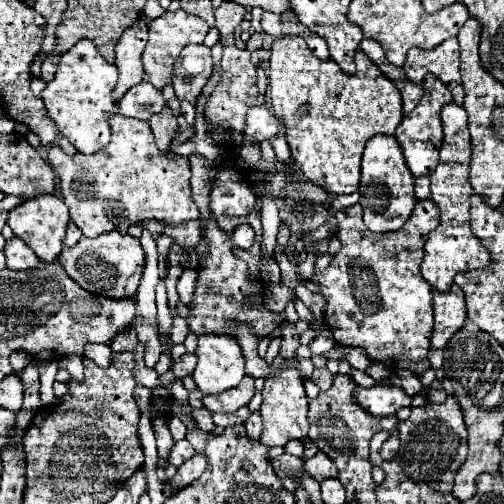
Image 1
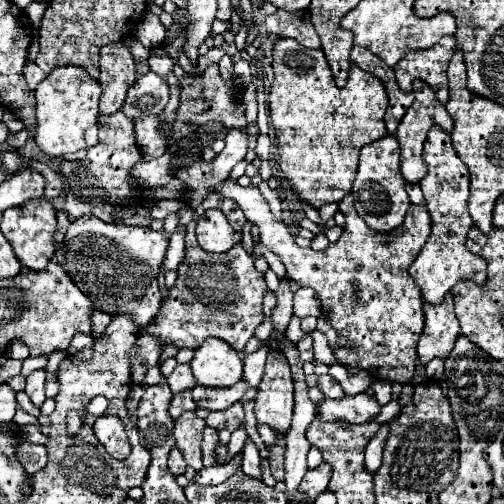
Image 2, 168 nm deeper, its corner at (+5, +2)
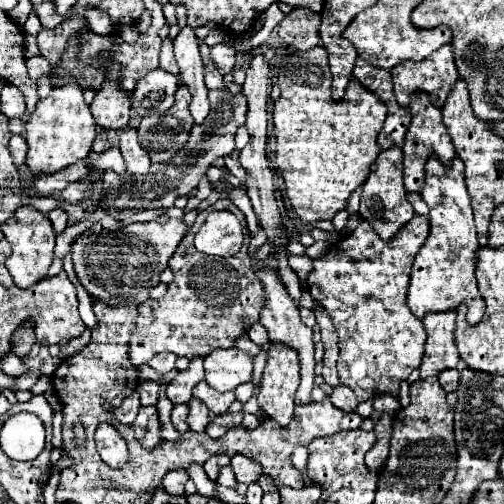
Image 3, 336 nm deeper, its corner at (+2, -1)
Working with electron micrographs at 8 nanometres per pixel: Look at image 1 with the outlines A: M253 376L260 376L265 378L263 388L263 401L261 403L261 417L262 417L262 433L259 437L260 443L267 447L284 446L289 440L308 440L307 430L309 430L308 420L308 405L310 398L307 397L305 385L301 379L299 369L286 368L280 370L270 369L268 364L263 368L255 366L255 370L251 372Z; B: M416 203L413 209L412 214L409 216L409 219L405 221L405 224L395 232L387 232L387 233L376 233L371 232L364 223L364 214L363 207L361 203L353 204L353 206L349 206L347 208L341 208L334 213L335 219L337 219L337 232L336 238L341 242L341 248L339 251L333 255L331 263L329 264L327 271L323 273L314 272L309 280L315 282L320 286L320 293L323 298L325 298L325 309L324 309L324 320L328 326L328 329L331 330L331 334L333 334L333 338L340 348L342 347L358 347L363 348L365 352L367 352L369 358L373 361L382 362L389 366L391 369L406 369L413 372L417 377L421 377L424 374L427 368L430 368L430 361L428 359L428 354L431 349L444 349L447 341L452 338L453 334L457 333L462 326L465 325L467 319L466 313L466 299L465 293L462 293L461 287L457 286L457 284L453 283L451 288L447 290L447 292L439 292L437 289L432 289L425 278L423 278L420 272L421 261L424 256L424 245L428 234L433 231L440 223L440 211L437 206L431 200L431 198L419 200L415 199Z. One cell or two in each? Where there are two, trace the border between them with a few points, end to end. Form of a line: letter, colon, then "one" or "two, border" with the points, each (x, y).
A: one
B: two, border (432, 289), (431, 301), (434, 315), (434, 323), (430, 335), (430, 346), (432, 348)

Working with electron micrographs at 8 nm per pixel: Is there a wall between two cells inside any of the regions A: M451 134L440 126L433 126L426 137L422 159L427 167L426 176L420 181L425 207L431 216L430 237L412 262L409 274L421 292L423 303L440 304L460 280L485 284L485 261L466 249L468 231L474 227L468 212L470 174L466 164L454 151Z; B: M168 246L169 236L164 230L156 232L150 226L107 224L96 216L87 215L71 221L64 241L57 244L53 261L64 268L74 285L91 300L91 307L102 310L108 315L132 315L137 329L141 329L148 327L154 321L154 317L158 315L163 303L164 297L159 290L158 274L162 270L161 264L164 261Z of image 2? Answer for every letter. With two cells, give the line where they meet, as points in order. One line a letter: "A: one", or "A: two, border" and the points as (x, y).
A: one
B: one

